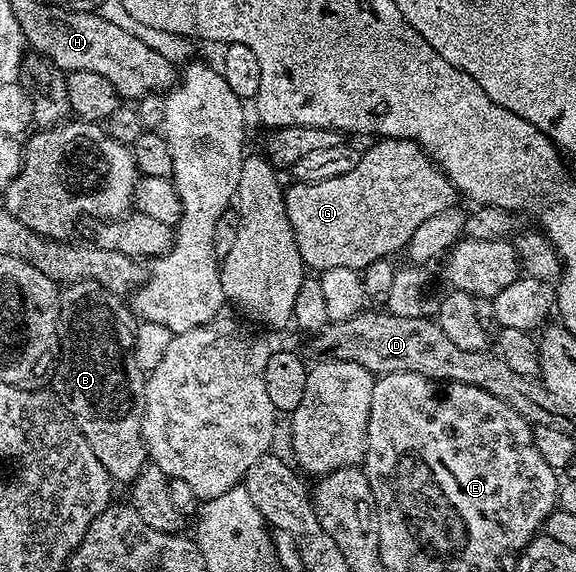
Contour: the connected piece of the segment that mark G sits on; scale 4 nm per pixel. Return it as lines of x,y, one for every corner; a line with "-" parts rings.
383,138
374,141
372,144
374,146
366,154
364,151
358,157
355,168
351,168
351,172
336,174
327,180
319,180
318,182
294,181
292,183
293,186
286,185
284,187
287,220
291,224
293,235
297,241
299,256
303,259
310,271
320,272
322,270
330,270
331,268
351,268
352,270
363,272
373,262
380,262
393,256
389,254
395,253
396,250
404,251
408,247
411,236
415,236
415,228
419,228
419,224
423,224
423,220
427,220
431,216
435,216
438,212
443,212
448,206
454,205
455,191
453,185
447,180
445,173
425,155
425,151
422,150
419,144
415,144
411,140
403,140
402,138

